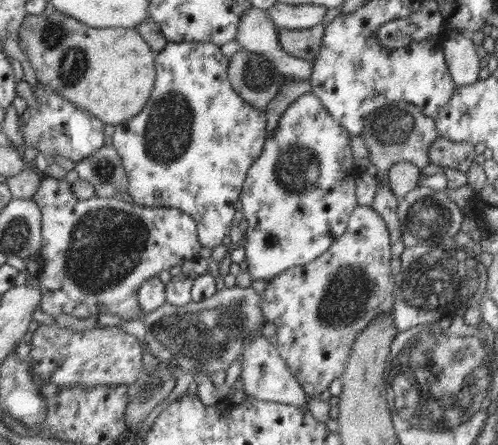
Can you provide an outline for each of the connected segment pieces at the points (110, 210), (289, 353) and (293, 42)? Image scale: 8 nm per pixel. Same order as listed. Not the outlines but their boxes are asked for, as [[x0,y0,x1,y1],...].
[[33,175,202,321],[261,206,396,398],[277,23,325,62]]

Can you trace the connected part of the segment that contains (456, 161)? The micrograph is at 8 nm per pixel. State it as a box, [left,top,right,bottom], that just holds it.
[429,136,475,173]

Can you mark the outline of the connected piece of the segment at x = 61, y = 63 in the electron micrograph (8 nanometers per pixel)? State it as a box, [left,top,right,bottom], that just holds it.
[17,10,155,125]

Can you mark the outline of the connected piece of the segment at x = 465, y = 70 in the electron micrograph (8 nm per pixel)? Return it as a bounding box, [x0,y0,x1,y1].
[443,32,481,86]

